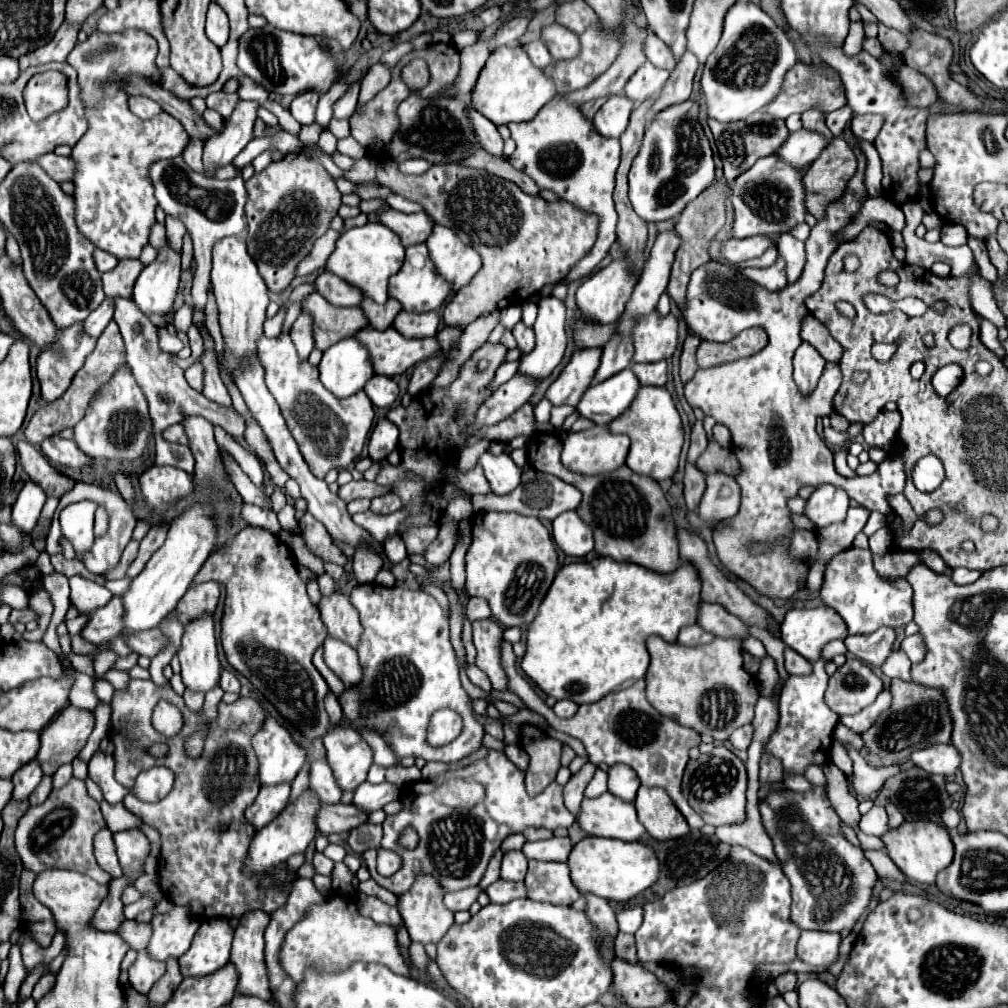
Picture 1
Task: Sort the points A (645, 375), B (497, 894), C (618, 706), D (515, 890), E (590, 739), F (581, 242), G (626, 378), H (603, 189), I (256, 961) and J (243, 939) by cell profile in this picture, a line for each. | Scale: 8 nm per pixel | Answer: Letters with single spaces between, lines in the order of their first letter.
A
B D
C E
F
G
H
I J

